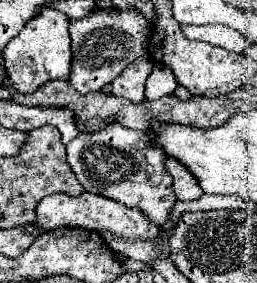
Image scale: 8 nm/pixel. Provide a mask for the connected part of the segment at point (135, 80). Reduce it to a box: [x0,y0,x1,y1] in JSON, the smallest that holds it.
[111,54,153,102]

